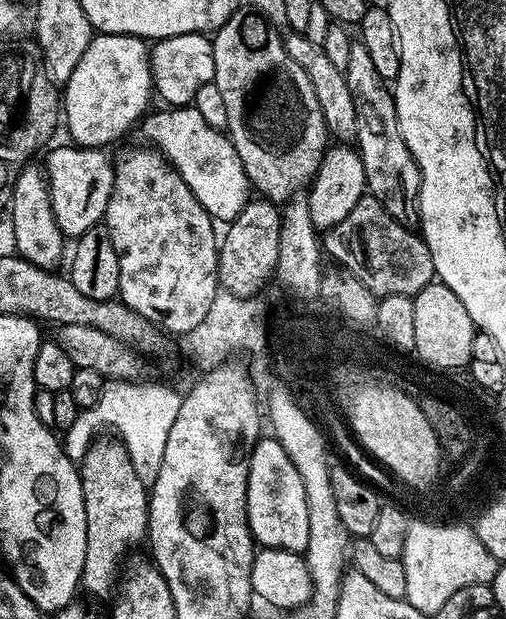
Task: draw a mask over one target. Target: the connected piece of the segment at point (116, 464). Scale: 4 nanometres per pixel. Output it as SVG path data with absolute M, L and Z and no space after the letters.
M107 439L111 440L92 440L78 465L87 519L87 553L81 584L95 596L110 590L123 555L147 540L148 485L143 485L144 477L132 464L127 449L118 439Z

